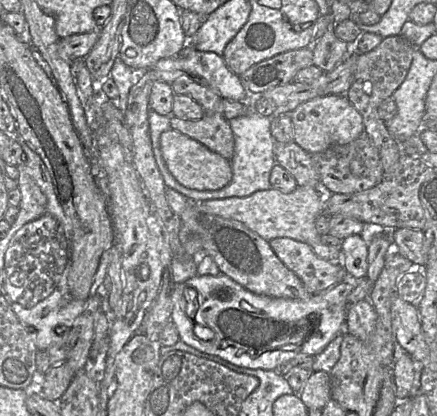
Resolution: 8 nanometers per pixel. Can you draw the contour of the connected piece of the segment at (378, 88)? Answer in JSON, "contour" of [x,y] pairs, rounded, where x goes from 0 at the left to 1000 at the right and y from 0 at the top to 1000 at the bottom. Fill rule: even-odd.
{"contour":[[[915,82],[876,91],[872,103],[847,125],[817,125],[810,190],[792,226],[801,248],[831,284],[833,320],[858,349],[879,416],[886,416],[913,387],[918,346],[911,346],[888,317],[883,293],[865,274],[865,260],[881,238],[899,228],[927,192],[950,118],[952,113]]]}

